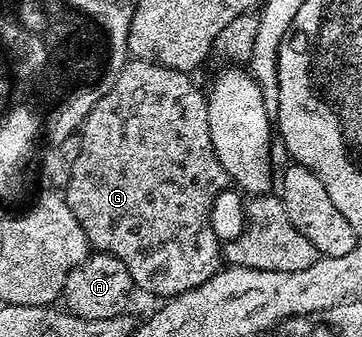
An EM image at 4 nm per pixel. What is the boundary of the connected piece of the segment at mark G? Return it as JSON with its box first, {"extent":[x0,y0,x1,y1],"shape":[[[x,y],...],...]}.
{"extent":[63,58,231,297],"shape":[[[130,58],[121,68],[115,85],[102,95],[101,100],[87,113],[84,123],[79,128],[81,148],[79,157],[73,166],[71,181],[63,188],[63,194],[71,213],[75,213],[75,221],[83,229],[89,239],[90,248],[102,255],[114,255],[127,269],[133,278],[133,286],[138,292],[146,291],[149,295],[172,297],[187,293],[196,286],[203,285],[213,274],[223,267],[223,242],[216,235],[211,225],[212,206],[215,199],[230,186],[231,180],[227,169],[219,165],[219,157],[215,157],[215,149],[211,145],[211,125],[207,121],[209,100],[204,90],[197,88],[194,76],[188,71],[171,69],[167,65],[153,63],[150,59]]]}

